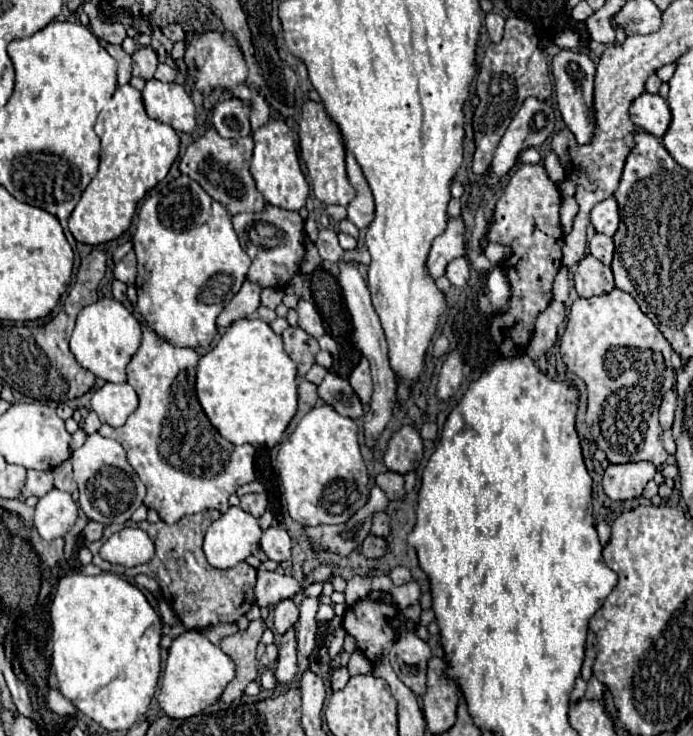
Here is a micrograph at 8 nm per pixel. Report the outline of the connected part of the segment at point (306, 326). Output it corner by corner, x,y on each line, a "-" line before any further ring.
299,300
299,304
297,304
295,310
297,310
297,314
299,314
299,326
301,326
307,334
311,334
313,338
321,338
321,336
325,334
321,316
319,316
319,312
317,312
317,308
315,308
313,302
309,302
309,300

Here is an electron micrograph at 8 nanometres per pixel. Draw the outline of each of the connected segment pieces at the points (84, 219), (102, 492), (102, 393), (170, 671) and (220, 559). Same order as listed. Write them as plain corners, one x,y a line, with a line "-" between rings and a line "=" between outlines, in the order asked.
131,84
119,86
109,104
99,112
95,132
101,138
101,164
97,176
77,202
69,230
77,242
103,244
121,236
133,220
137,202
161,182
179,156
179,136
169,124
151,120
145,114
141,92
=
91,434
87,436
87,442
71,454
71,462
75,482
79,486
79,506
89,520
105,526
125,524
131,514
143,504
145,488
127,462
125,448
117,440
103,438
101,434
=
107,382
93,394
91,408
103,424
119,428
125,424
129,414
137,410
137,394
127,382
125,384
=
185,632
173,640
169,658
163,672
163,684
159,692
159,706
169,718
191,718
201,714
207,706
215,704
225,686
235,678
233,660
215,644
211,644
199,632
=
231,506
209,526
203,552
213,568
227,570
247,560
259,548
259,538
261,528
257,518
243,512
239,506

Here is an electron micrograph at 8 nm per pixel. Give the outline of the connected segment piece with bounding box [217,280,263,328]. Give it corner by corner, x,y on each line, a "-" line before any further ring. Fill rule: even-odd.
247,280
243,284
243,288
235,294
235,298
225,306
225,310
221,312
217,326
219,328
227,328
229,324
233,324
239,318
245,318
249,314
253,314
259,306
261,306
261,286

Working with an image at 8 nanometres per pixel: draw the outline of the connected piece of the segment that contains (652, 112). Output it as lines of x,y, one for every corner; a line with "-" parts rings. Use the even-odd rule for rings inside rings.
645,92
631,104
631,120
633,124
653,136
665,136
671,126
671,110
661,96
653,96

